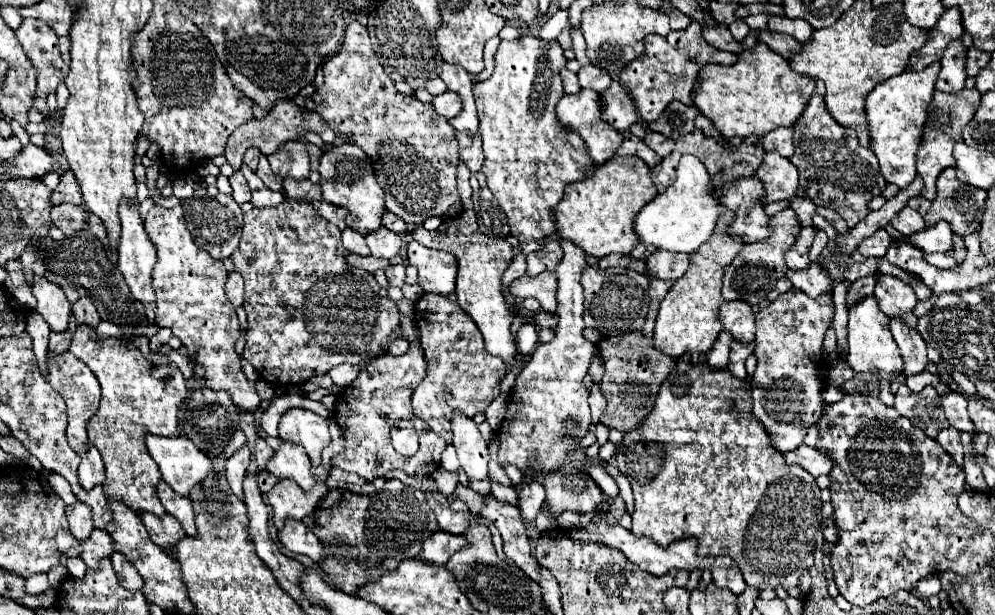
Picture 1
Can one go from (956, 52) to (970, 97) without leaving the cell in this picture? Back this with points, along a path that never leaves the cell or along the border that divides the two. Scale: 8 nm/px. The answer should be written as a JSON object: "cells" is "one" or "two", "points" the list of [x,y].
{"cells":"two","points":[[935,91],[949,92],[955,94],[956,92],[960,92],[960,90],[963,90],[965,88]]}

